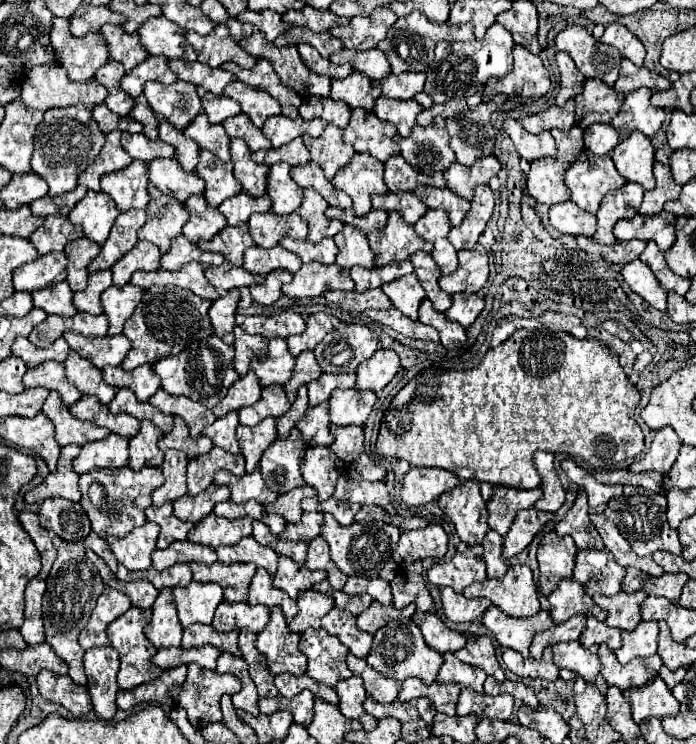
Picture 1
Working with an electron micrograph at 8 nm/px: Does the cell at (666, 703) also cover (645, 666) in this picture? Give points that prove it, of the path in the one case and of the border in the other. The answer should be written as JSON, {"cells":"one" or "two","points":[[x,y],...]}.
{"cells":"two","points":[[623,692],[633,687],[645,686],[650,680],[653,680],[655,677],[659,676]]}

